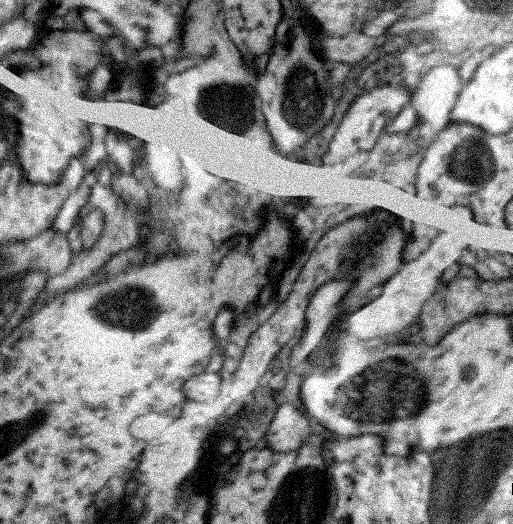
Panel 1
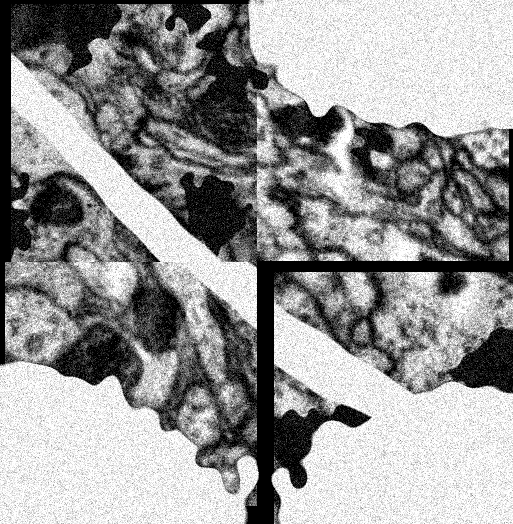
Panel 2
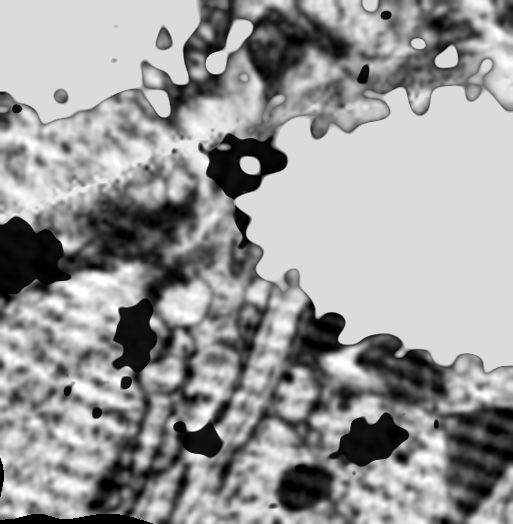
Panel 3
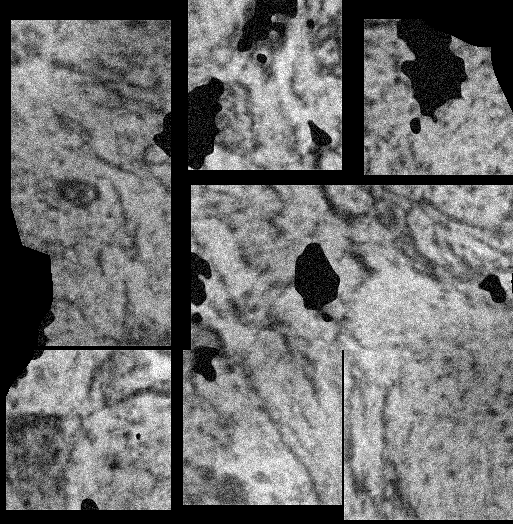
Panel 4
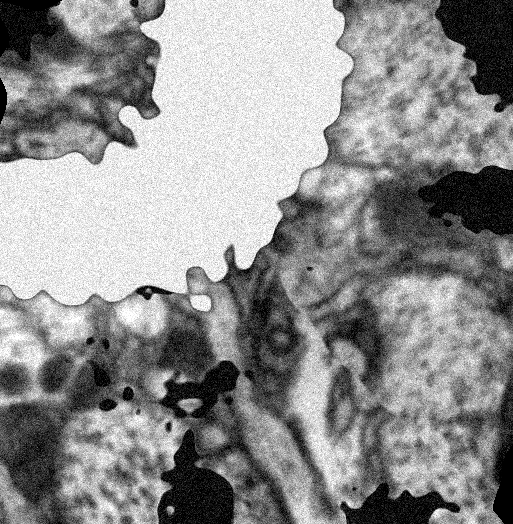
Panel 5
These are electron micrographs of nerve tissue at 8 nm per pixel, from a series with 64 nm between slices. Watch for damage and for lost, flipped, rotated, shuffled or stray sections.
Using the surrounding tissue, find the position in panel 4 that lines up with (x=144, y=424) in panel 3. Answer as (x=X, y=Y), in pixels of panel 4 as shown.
(x=379, y=434)

